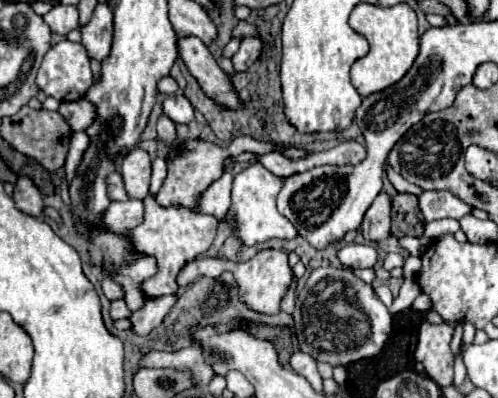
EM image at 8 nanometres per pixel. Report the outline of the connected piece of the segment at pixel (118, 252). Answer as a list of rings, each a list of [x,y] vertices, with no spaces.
[[[94,230],[90,234],[90,254],[92,254],[92,262],[94,264],[100,264],[104,266],[104,270],[124,288],[126,296],[126,304],[130,310],[138,310],[140,306],[144,306],[146,298],[144,298],[144,292],[140,290],[140,284],[144,280],[148,280],[152,274],[156,274],[156,260],[154,258],[148,258],[144,254],[136,254],[132,250],[132,244],[130,244],[130,238],[126,234],[112,234],[108,230]]]

